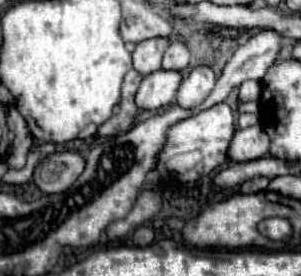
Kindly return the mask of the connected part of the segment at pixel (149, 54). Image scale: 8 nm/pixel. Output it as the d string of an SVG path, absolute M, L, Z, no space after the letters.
M153 37L153 39L145 39L141 43L137 43L135 51L133 51L133 67L143 73L149 75L157 69L161 69L161 59L163 53L169 47L169 39L167 37Z

